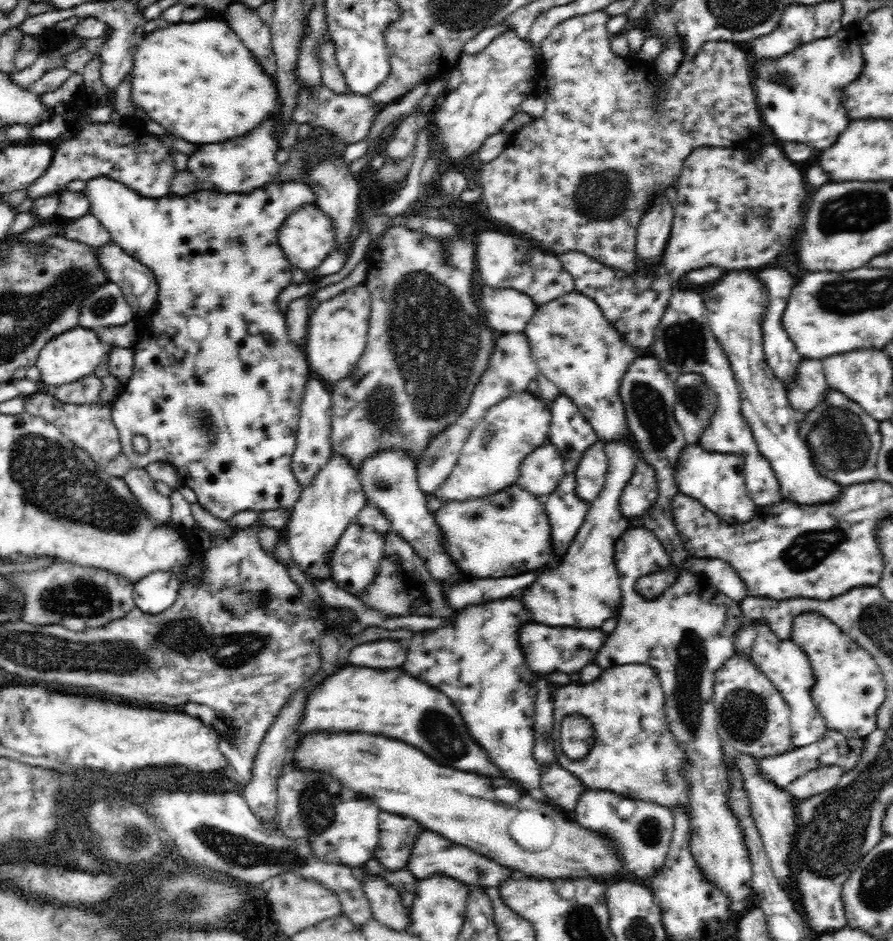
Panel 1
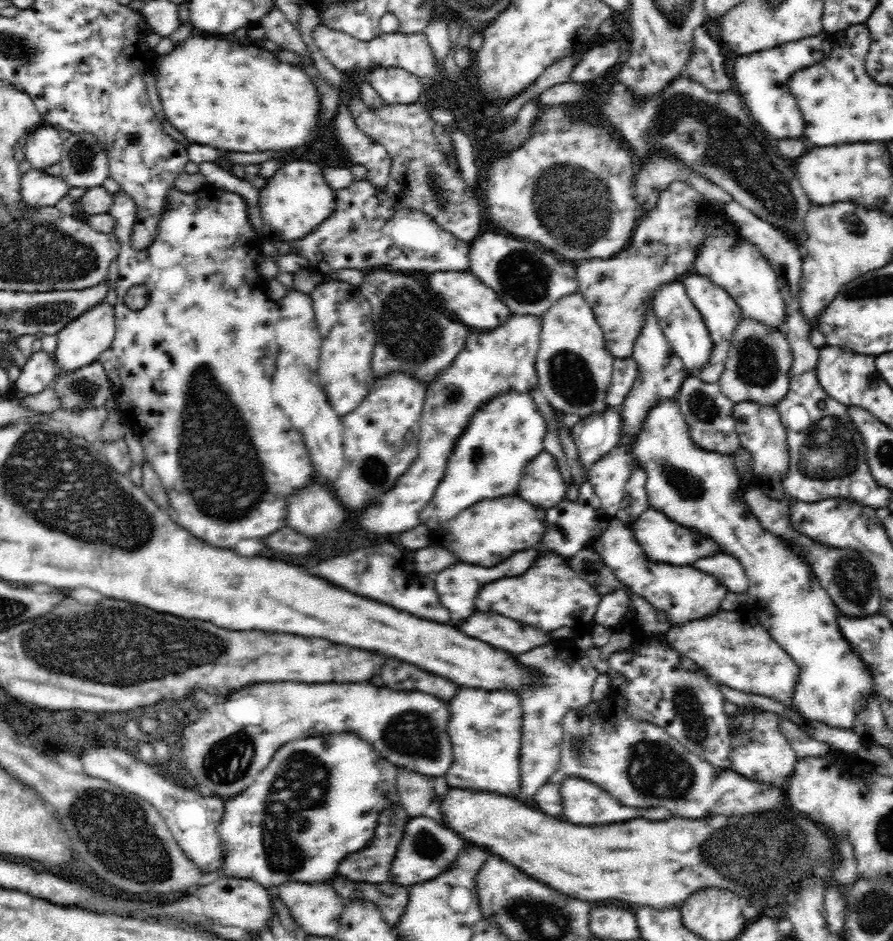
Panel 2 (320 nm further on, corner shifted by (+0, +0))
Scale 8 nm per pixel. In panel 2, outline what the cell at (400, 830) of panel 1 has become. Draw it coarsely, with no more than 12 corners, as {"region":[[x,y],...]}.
{"region":[[382,810],[374,846],[348,854],[336,874],[355,883],[388,881],[409,814]]}

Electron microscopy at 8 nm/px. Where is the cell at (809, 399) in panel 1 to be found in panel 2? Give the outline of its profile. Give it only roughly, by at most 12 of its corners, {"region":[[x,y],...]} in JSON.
{"region":[[742,316],[717,383],[733,403],[774,407],[792,351],[778,328]]}

